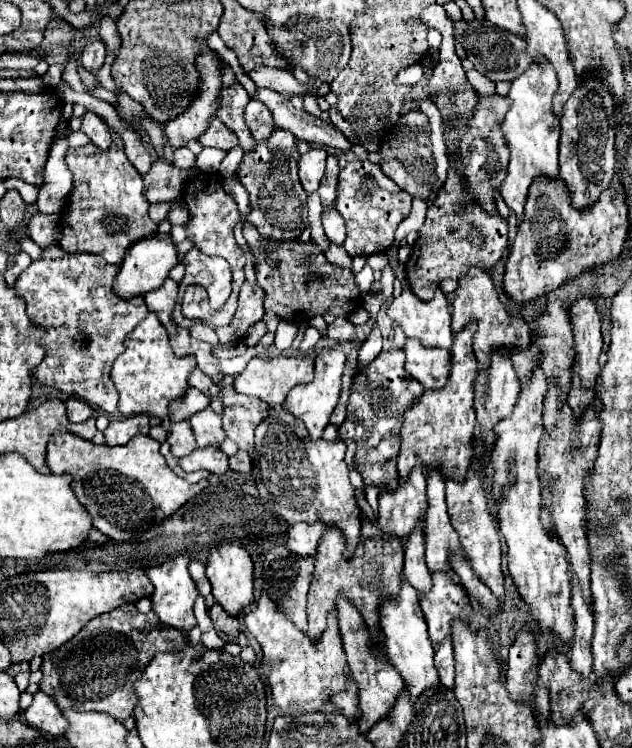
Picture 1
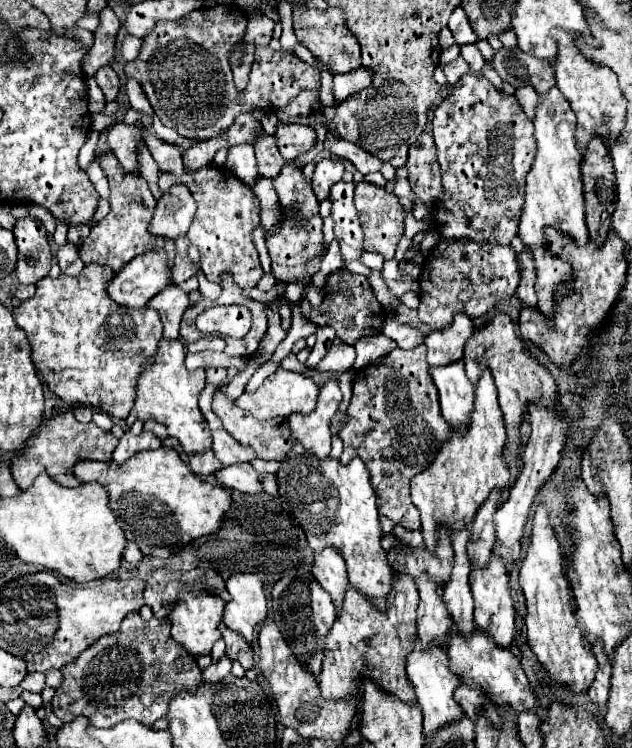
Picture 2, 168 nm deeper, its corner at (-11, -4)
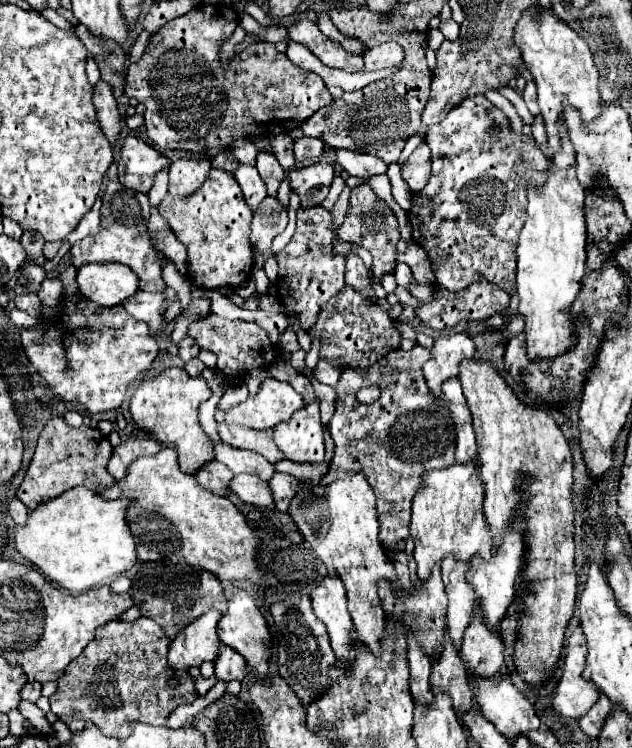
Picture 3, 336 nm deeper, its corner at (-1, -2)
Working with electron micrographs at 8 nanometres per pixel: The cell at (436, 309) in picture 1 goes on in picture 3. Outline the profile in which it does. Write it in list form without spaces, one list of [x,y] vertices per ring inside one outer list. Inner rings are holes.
[[[467,333],[437,337],[431,349],[431,359],[423,365],[423,373],[429,389],[435,395],[439,395],[441,383],[449,377],[457,377],[459,363],[467,357],[473,357],[473,353],[475,353],[475,343]]]

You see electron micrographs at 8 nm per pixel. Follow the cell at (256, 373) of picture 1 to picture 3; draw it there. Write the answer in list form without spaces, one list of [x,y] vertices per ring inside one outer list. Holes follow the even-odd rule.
[[[269,377],[259,385],[255,395],[249,395],[243,403],[225,411],[225,421],[251,429],[271,429],[277,423],[289,421],[301,407],[303,397],[289,383]]]

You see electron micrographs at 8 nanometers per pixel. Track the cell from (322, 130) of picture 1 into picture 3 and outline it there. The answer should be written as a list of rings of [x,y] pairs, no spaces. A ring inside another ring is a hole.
[[[337,149],[337,163],[349,173],[357,177],[369,177],[369,175],[379,175],[387,171],[387,165],[373,155],[367,153],[357,153],[357,151],[345,151]]]

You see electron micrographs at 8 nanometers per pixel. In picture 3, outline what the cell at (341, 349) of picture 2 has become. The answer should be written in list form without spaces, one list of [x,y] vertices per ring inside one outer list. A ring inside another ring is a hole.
[[[319,359],[317,367],[313,369],[313,375],[315,375],[321,383],[331,385],[331,387],[335,387],[335,385],[337,385],[337,381],[339,381],[339,375],[341,375],[341,373],[343,373],[343,369],[341,369],[337,363],[327,361],[327,359]]]

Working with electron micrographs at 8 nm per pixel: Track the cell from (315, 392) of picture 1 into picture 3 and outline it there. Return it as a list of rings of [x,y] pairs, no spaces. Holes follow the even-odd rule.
[[[319,401],[305,405],[293,417],[275,429],[275,443],[289,461],[321,463],[323,461],[323,431],[319,419]]]

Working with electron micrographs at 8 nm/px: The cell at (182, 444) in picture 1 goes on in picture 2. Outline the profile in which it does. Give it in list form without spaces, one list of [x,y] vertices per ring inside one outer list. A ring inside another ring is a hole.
[[[205,451],[203,455],[191,455],[189,467],[195,475],[213,475],[215,471],[219,471],[223,467],[223,463],[219,463],[213,455],[213,451]]]

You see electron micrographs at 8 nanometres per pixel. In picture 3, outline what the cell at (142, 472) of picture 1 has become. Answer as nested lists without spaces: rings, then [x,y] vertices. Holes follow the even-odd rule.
[[[163,447],[157,455],[139,457],[129,465],[121,481],[113,487],[101,487],[97,495],[105,499],[131,499],[125,517],[133,537],[137,537],[137,557],[141,561],[193,565],[207,569],[221,581],[259,581],[261,571],[253,561],[259,537],[227,497],[209,493],[193,475],[179,469],[177,453],[171,447]]]

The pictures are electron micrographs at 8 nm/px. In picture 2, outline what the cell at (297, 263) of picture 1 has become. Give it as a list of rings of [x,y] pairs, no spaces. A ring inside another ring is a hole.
[[[341,269],[341,271],[335,271],[333,275],[329,275],[327,289],[329,289],[329,295],[323,299],[323,303],[317,309],[311,307],[309,301],[305,301],[305,299],[301,301],[301,311],[311,323],[333,327],[337,331],[337,337],[341,341],[345,341],[347,345],[353,345],[355,341],[359,341],[363,337],[379,335],[383,331],[383,323],[385,323],[383,313],[385,311],[379,305],[379,301],[375,299],[367,277]],[[381,315],[383,315],[383,319],[381,319]]]

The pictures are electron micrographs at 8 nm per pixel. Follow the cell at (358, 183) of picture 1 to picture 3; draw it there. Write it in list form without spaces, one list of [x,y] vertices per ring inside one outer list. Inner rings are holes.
[[[359,185],[351,191],[349,199],[349,211],[345,217],[345,223],[339,227],[339,237],[347,243],[355,243],[363,249],[367,249],[373,255],[373,275],[379,277],[383,273],[389,273],[395,269],[395,259],[397,259],[397,241],[401,239],[399,229],[397,229],[397,219],[391,213],[391,209],[375,197],[375,193],[369,189],[369,185]]]

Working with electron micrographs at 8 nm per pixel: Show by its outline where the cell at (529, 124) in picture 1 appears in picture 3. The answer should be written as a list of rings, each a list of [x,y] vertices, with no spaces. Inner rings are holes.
[[[559,117],[557,125],[559,125],[557,129],[559,129],[561,147],[549,159],[543,185],[537,185],[537,183],[527,185],[527,221],[521,229],[519,243],[517,243],[517,293],[521,299],[519,313],[525,317],[527,351],[529,351],[529,357],[533,359],[555,357],[575,345],[571,323],[569,323],[569,307],[581,289],[581,279],[587,271],[587,265],[585,265],[585,237],[587,237],[585,233],[587,231],[585,231],[585,217],[583,217],[585,189],[575,177],[575,151],[569,139],[565,119]]]

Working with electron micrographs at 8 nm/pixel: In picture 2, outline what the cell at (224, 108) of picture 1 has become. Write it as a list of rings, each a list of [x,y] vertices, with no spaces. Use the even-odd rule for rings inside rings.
[[[261,133],[255,143],[255,157],[257,157],[259,173],[267,179],[275,179],[281,173],[285,163],[285,159],[279,155],[275,137],[269,137],[265,133]]]

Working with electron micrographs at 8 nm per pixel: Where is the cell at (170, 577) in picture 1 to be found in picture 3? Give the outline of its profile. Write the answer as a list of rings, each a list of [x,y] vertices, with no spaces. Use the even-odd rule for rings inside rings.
[[[211,609],[199,619],[181,629],[169,645],[169,667],[189,669],[199,667],[203,661],[215,661],[219,653],[217,621],[221,613]]]

